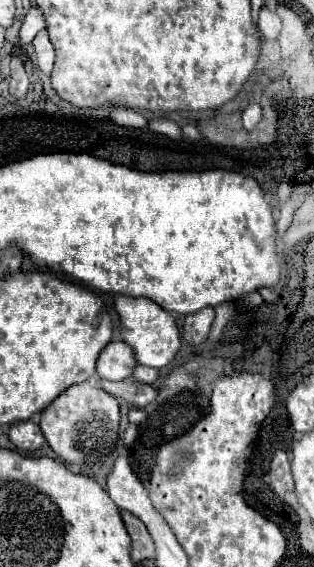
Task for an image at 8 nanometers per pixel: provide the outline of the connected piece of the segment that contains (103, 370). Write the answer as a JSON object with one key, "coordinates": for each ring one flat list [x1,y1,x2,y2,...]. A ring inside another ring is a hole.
{"coordinates":[[111,341,97,359,97,375,107,381,121,381,131,377,137,361,133,359,133,351,123,341]]}

